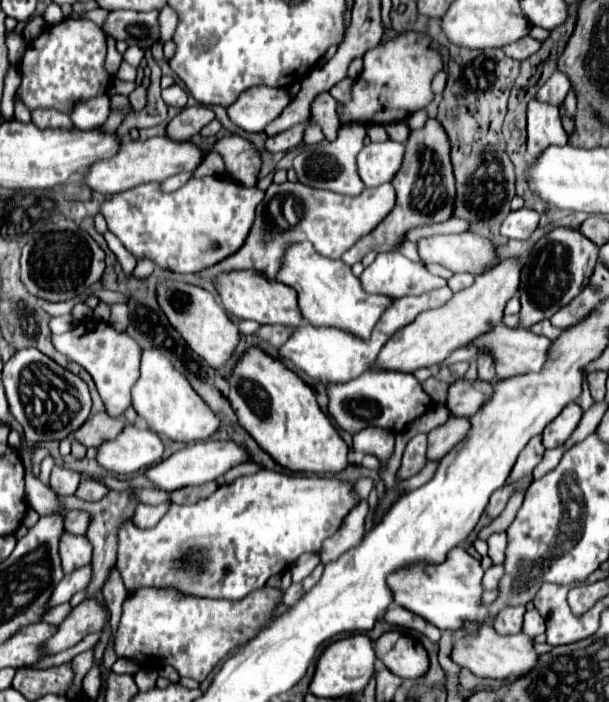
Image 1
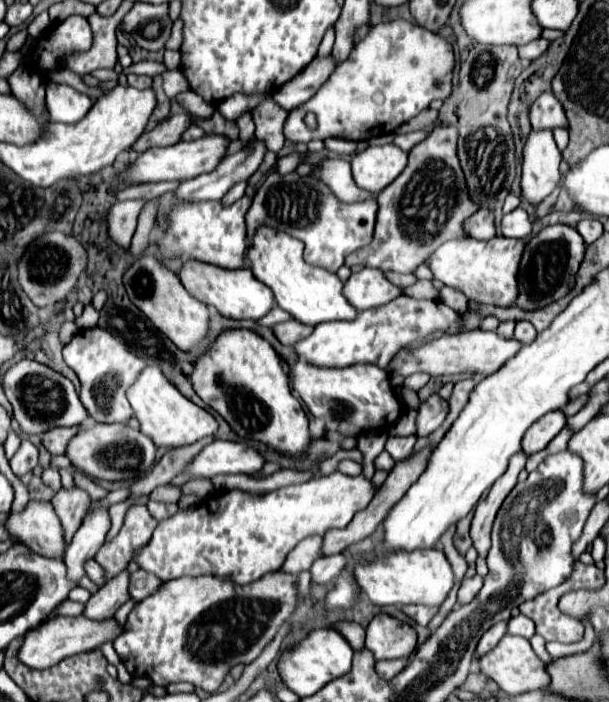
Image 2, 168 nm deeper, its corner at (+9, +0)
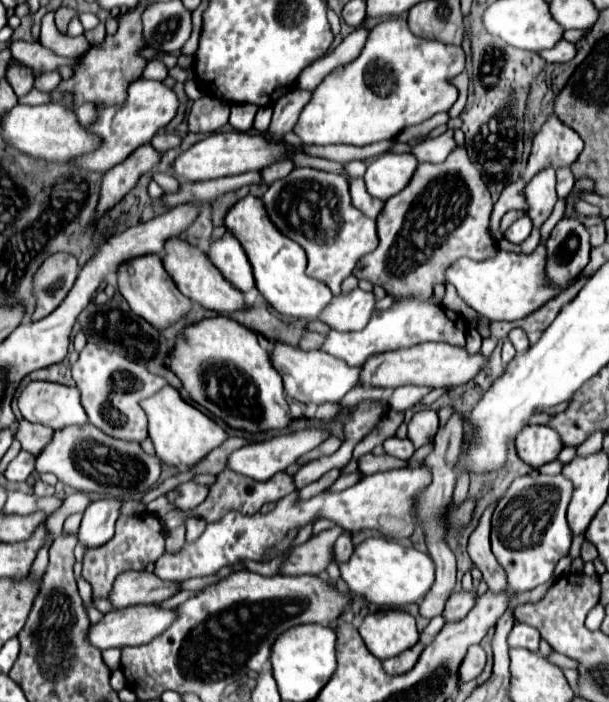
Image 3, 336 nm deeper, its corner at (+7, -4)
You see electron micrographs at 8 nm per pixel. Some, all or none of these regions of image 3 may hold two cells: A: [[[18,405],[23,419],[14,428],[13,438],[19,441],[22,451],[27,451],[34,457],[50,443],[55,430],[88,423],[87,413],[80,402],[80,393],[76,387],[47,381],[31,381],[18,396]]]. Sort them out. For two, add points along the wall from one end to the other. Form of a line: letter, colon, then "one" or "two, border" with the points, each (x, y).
A: two, border (23, 419), (47, 425), (53, 431)

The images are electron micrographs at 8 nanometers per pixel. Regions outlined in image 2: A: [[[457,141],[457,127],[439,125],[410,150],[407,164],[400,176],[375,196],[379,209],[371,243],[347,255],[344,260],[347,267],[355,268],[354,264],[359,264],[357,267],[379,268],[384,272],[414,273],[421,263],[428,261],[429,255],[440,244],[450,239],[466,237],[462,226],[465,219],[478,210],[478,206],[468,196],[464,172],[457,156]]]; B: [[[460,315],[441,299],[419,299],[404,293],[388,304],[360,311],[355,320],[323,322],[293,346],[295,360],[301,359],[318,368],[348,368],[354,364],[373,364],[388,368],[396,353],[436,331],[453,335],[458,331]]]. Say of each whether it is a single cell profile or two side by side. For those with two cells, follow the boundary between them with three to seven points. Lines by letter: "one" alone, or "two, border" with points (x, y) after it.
A: one
B: one

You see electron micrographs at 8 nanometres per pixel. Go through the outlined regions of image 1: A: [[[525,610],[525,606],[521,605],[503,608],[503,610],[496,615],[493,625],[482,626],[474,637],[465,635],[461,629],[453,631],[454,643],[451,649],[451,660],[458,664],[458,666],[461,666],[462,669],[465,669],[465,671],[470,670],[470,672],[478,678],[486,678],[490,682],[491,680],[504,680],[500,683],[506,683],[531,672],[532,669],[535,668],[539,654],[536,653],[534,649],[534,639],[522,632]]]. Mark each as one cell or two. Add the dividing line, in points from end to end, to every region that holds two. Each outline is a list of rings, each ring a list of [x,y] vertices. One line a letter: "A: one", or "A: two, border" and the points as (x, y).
A: two, border (493, 625), (493, 628), (501, 634), (521, 631)

